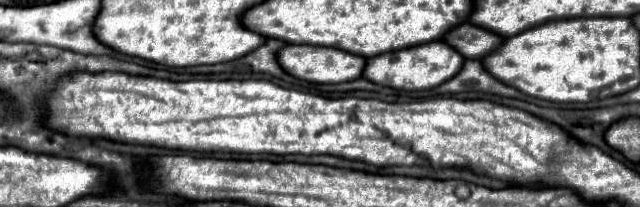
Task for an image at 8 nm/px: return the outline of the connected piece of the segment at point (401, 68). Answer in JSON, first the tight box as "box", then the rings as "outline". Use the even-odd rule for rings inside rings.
{"box":[361,41,463,91],"outline":[[[435,41],[435,43],[423,43],[419,47],[407,47],[403,51],[389,51],[377,55],[375,59],[367,59],[361,77],[365,77],[371,83],[399,91],[423,91],[449,81],[459,73],[461,67],[463,67],[463,57],[455,53],[451,47],[447,47],[447,43]]]}

